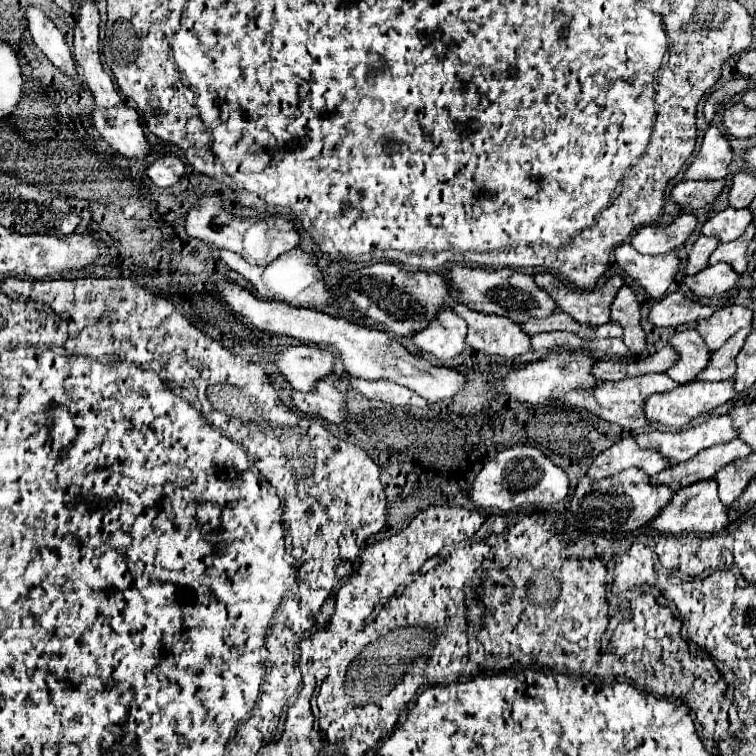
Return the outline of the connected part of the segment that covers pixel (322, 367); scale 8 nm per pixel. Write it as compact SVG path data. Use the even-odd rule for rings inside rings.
M296 345L270 351L270 359L296 391L310 393L318 381L334 373L336 355L320 347Z

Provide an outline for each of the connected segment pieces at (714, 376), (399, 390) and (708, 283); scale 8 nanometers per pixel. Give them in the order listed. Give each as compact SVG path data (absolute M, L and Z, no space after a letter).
M752 327L742 329L740 333L732 335L718 351L712 353L712 359L708 363L708 369L704 373L700 373L698 379L704 381L724 381L724 379L732 379L736 373L736 355L740 353L748 333L752 331Z
M351 378L352 391L358 395L356 399L360 401L360 395L366 399L376 399L384 401L390 405L408 405L408 407L426 407L428 401L416 395L414 391L400 387L390 381L366 381L358 378Z
M716 263L716 265L708 265L694 277L686 277L684 283L696 297L712 297L730 291L738 279L740 273L736 273L730 265Z

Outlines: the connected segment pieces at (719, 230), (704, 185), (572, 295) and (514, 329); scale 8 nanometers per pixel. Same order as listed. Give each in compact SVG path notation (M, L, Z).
M728 207L716 213L712 219L708 219L702 227L702 233L720 237L722 243L728 243L728 241L738 239L744 233L744 229L750 225L750 221L752 221L750 209Z
M698 179L698 181L680 181L672 189L672 199L678 205L692 205L692 209L700 209L708 203L712 203L720 191L724 189L726 181L714 181L714 179Z
M538 273L536 283L544 291L548 291L558 303L558 307L564 313L572 315L578 323L598 327L610 323L610 305L620 287L624 285L624 279L616 275L594 291L574 291L552 273Z
M460 303L454 305L454 313L466 319L468 323L466 343L476 351L500 355L506 359L532 351L530 335L524 333L522 327L508 317L484 315Z

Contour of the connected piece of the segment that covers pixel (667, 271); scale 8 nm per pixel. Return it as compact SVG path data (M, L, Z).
M630 243L620 245L616 251L616 263L654 297L660 299L674 283L680 269L680 259L674 251L664 255L642 255Z

